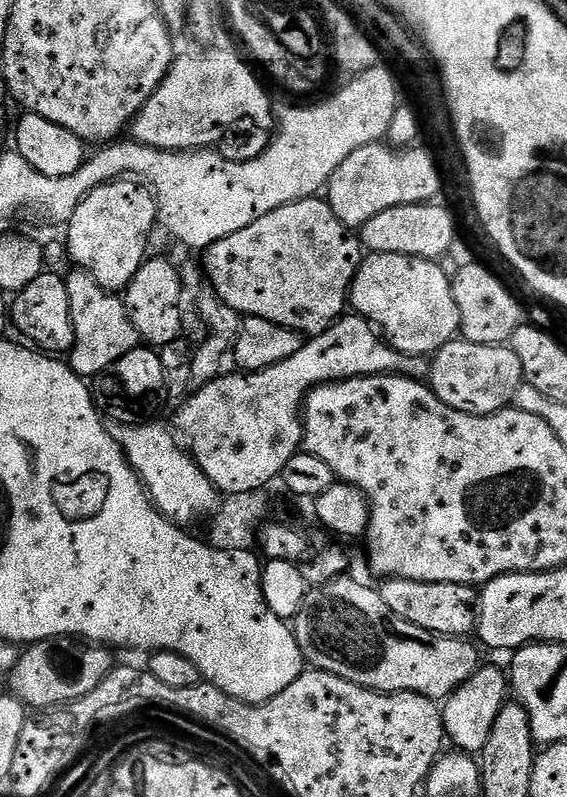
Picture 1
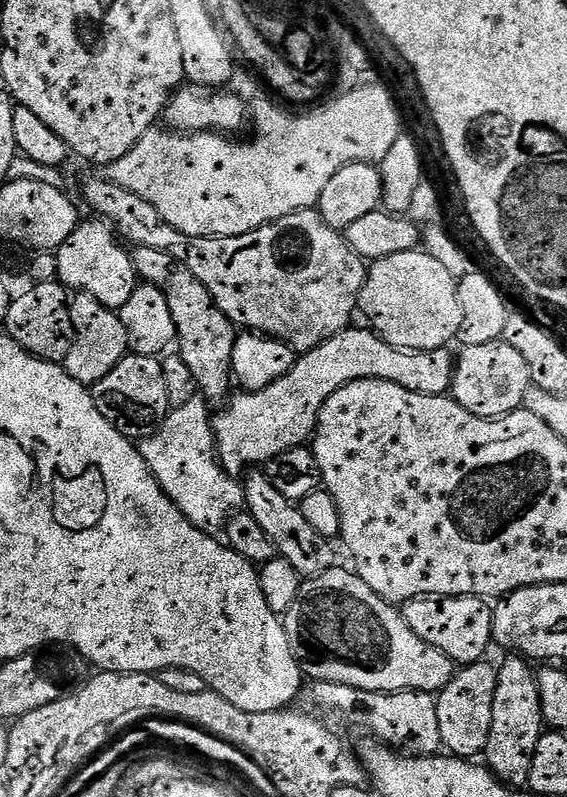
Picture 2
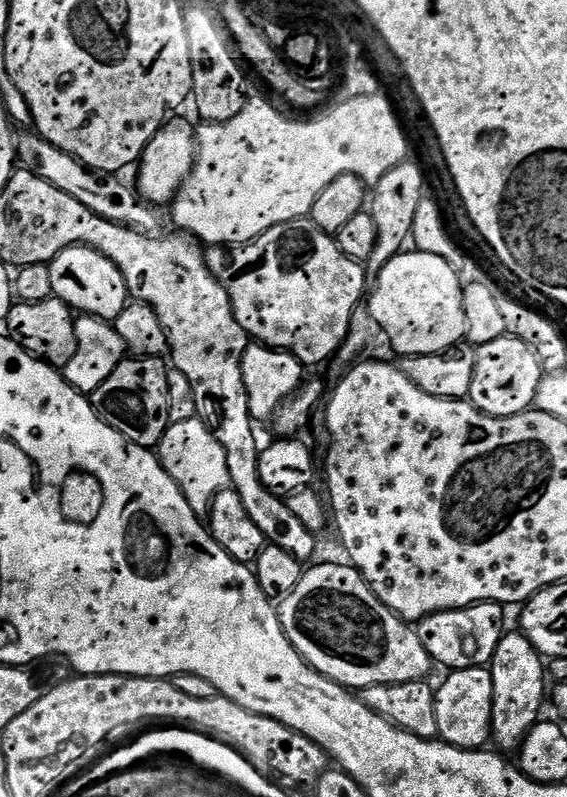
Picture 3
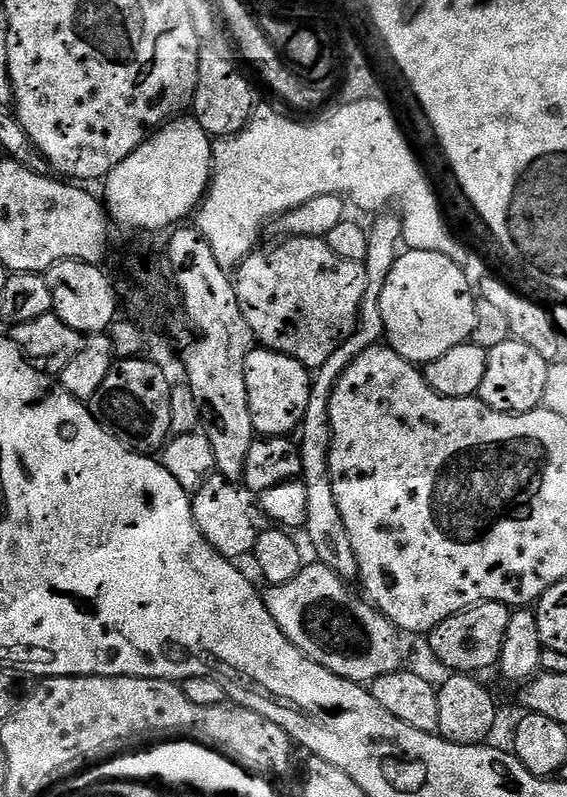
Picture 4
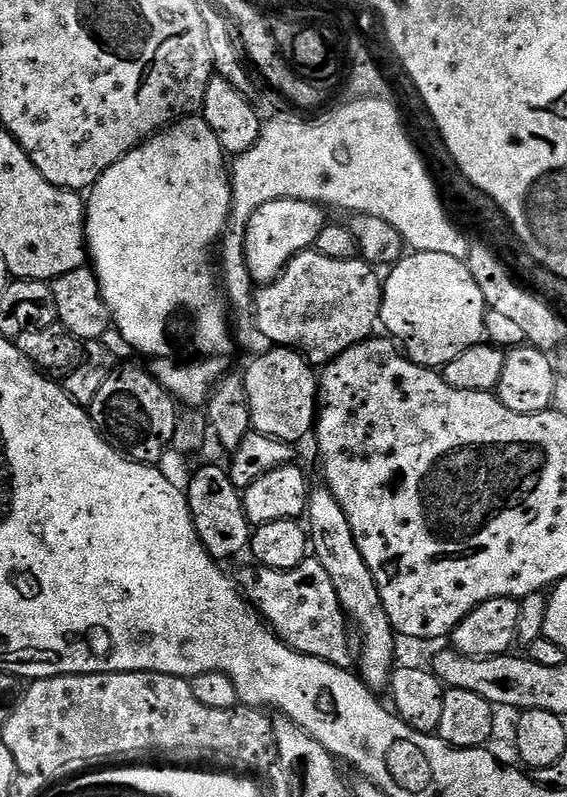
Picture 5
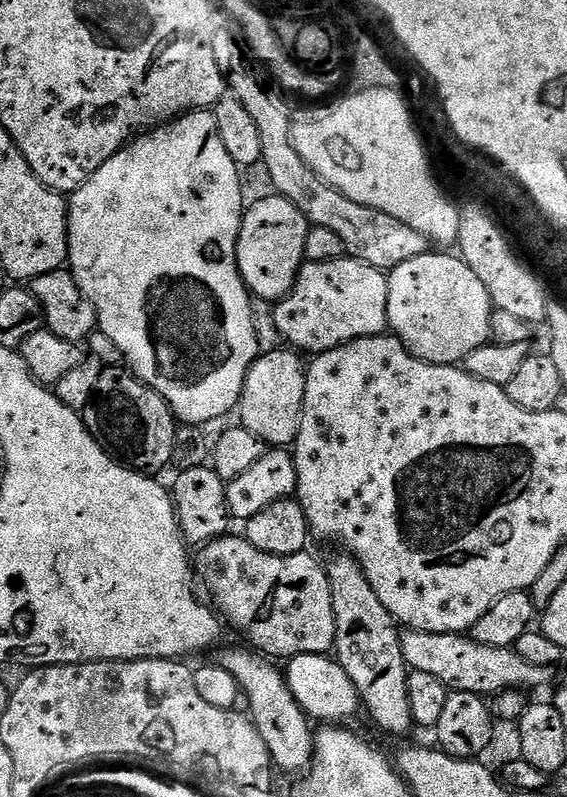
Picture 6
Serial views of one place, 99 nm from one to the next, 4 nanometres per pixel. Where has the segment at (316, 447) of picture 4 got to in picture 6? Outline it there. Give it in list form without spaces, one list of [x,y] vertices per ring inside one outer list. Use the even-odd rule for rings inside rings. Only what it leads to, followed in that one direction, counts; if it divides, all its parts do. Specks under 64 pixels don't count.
[[[339,554],[327,561],[326,571],[330,582],[330,602],[334,602],[334,622],[336,623],[336,647],[334,659],[346,670],[354,690],[360,697],[363,711],[384,732],[392,736],[404,736],[413,731],[410,714],[410,692],[408,673],[404,663],[404,651],[400,645],[401,629],[396,620],[382,606],[374,586],[366,578],[362,566],[353,556]]]

